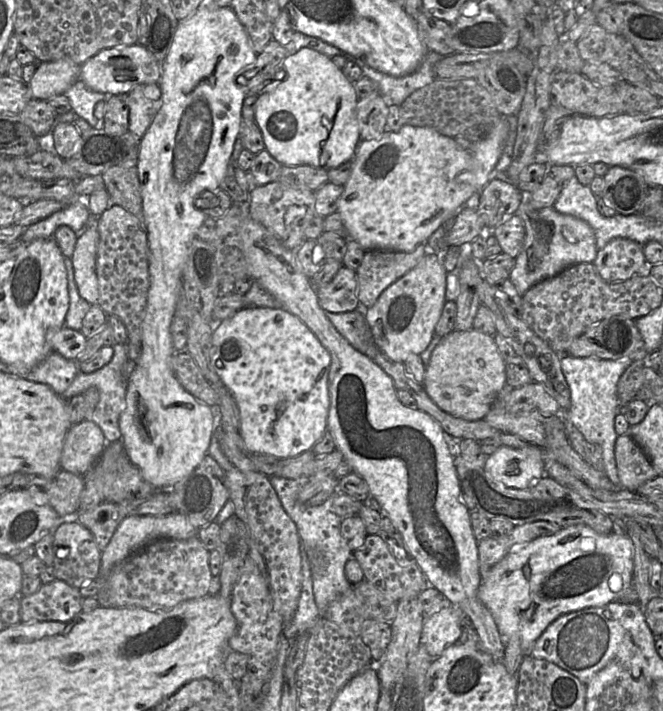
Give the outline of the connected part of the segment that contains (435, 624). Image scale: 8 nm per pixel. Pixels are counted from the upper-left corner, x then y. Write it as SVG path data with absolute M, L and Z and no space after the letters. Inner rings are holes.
M447 604L439 612L426 617L420 645L426 648L431 657L438 658L447 647L458 643L466 621L466 617L459 609L451 604Z

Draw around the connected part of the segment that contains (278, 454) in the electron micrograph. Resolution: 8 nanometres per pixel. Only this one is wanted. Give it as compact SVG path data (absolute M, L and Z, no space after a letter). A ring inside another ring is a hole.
M247 306L215 324L212 345L212 369L236 401L239 432L246 448L253 454L267 454L278 459L296 457L312 450L327 430L331 363L329 352L314 333L283 308Z

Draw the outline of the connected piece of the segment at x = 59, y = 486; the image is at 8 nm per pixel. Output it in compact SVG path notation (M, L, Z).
M61 469L54 477L35 477L23 488L40 504L50 506L60 517L77 513L84 476Z

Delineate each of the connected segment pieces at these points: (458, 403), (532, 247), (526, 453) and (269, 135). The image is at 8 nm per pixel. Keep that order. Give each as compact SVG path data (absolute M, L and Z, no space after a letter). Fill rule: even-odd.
M473 328L453 330L444 336L432 351L424 373L423 388L430 399L443 411L465 420L480 420L490 410L506 385L506 361L499 353L494 337Z
M525 195L516 213L525 226L525 240L509 279L520 296L537 283L553 277L566 268L580 263L593 263L598 248L591 226L574 216L561 214L554 207L534 207Z
M533 444L520 449L501 445L487 456L484 470L508 488L527 489L545 475L544 450Z
M301 48L283 60L274 89L258 95L255 122L261 129L266 150L282 165L310 165L326 170L351 161L360 143L354 86L332 59L311 48Z

